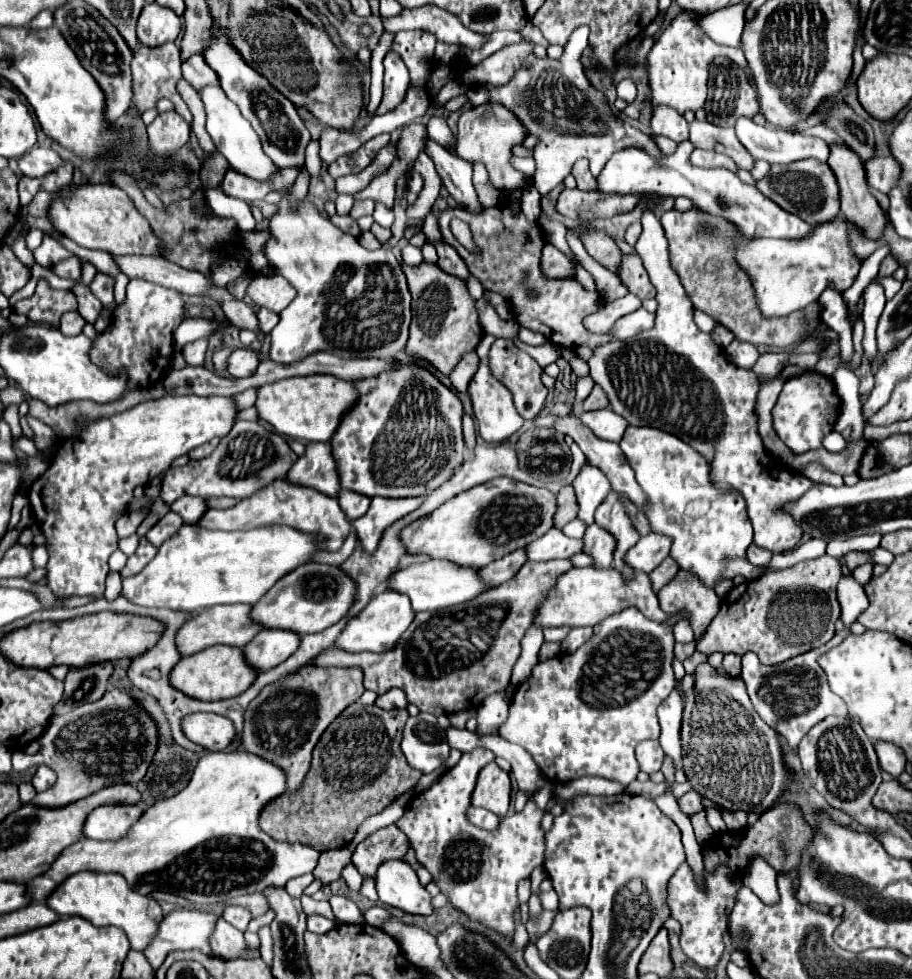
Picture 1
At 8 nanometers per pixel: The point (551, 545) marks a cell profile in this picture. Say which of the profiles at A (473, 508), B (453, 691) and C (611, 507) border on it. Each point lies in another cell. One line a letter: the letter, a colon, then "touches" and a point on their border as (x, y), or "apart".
A: touches (538, 537)
B: touches (547, 561)
C: apart

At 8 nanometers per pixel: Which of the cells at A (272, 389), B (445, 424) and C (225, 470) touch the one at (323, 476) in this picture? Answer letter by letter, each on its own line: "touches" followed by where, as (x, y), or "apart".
A: touches (317, 441)
B: touches (335, 465)
C: touches (290, 467)

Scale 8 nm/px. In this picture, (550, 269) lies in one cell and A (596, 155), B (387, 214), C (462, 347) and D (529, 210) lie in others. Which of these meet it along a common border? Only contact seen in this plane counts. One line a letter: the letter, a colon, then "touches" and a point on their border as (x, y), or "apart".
A: apart
B: apart
C: apart
D: apart

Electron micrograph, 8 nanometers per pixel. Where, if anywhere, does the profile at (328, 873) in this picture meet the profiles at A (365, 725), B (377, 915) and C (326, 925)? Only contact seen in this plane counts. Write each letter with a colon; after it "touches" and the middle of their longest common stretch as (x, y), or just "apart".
A: touches (332, 849)
B: apart
C: apart

